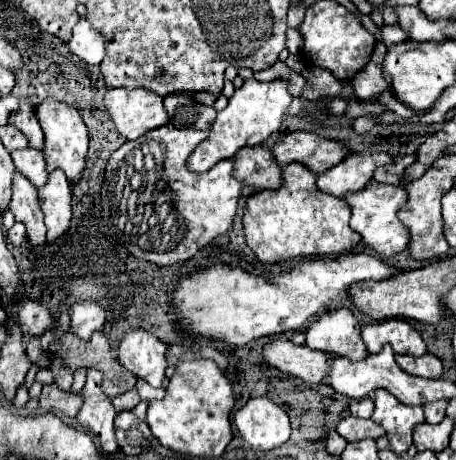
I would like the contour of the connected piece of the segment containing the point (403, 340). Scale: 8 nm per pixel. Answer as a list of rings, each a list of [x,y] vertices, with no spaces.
[[[385,319],[375,325],[365,325],[361,335],[369,353],[379,353],[385,343],[401,355],[421,357],[427,353],[427,345],[421,335],[403,319]]]

